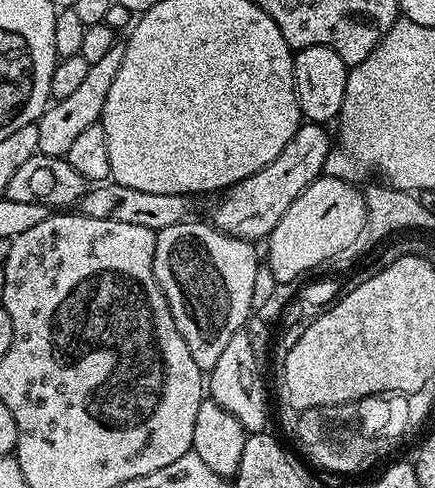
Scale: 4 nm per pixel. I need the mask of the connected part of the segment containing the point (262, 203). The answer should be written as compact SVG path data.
M306 121L299 125L296 133L292 133L292 141L284 145L276 161L252 173L252 177L235 183L219 198L223 199L214 207L213 227L237 239L259 241L258 239L265 240L269 237L272 229L276 229L280 217L288 213L288 205L292 205L292 201L296 201L296 197L300 197L300 193L304 193L308 185L323 178L332 150L332 135L326 130L320 123Z

